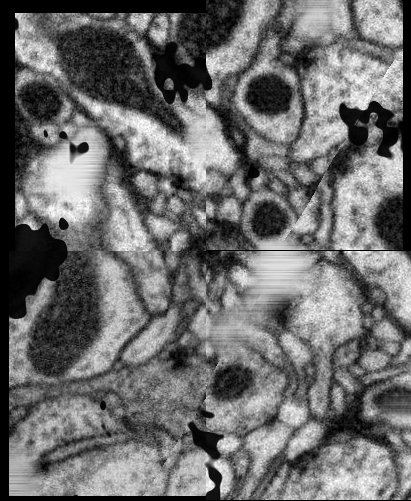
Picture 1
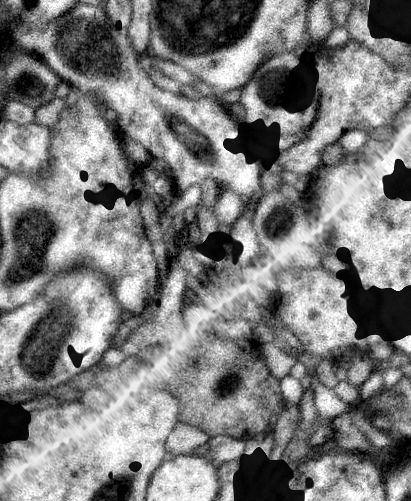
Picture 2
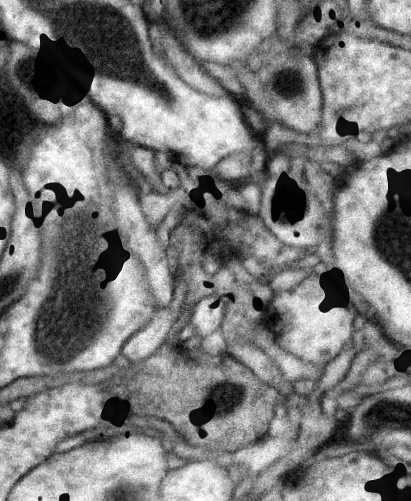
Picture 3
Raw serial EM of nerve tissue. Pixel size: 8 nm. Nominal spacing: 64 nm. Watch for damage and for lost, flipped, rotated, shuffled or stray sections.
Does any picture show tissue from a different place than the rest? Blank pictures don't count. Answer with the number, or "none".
none

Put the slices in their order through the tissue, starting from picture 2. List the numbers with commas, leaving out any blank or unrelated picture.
2, 1, 3

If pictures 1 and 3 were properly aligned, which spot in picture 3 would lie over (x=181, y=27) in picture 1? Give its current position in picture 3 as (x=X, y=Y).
(x=176, y=2)

